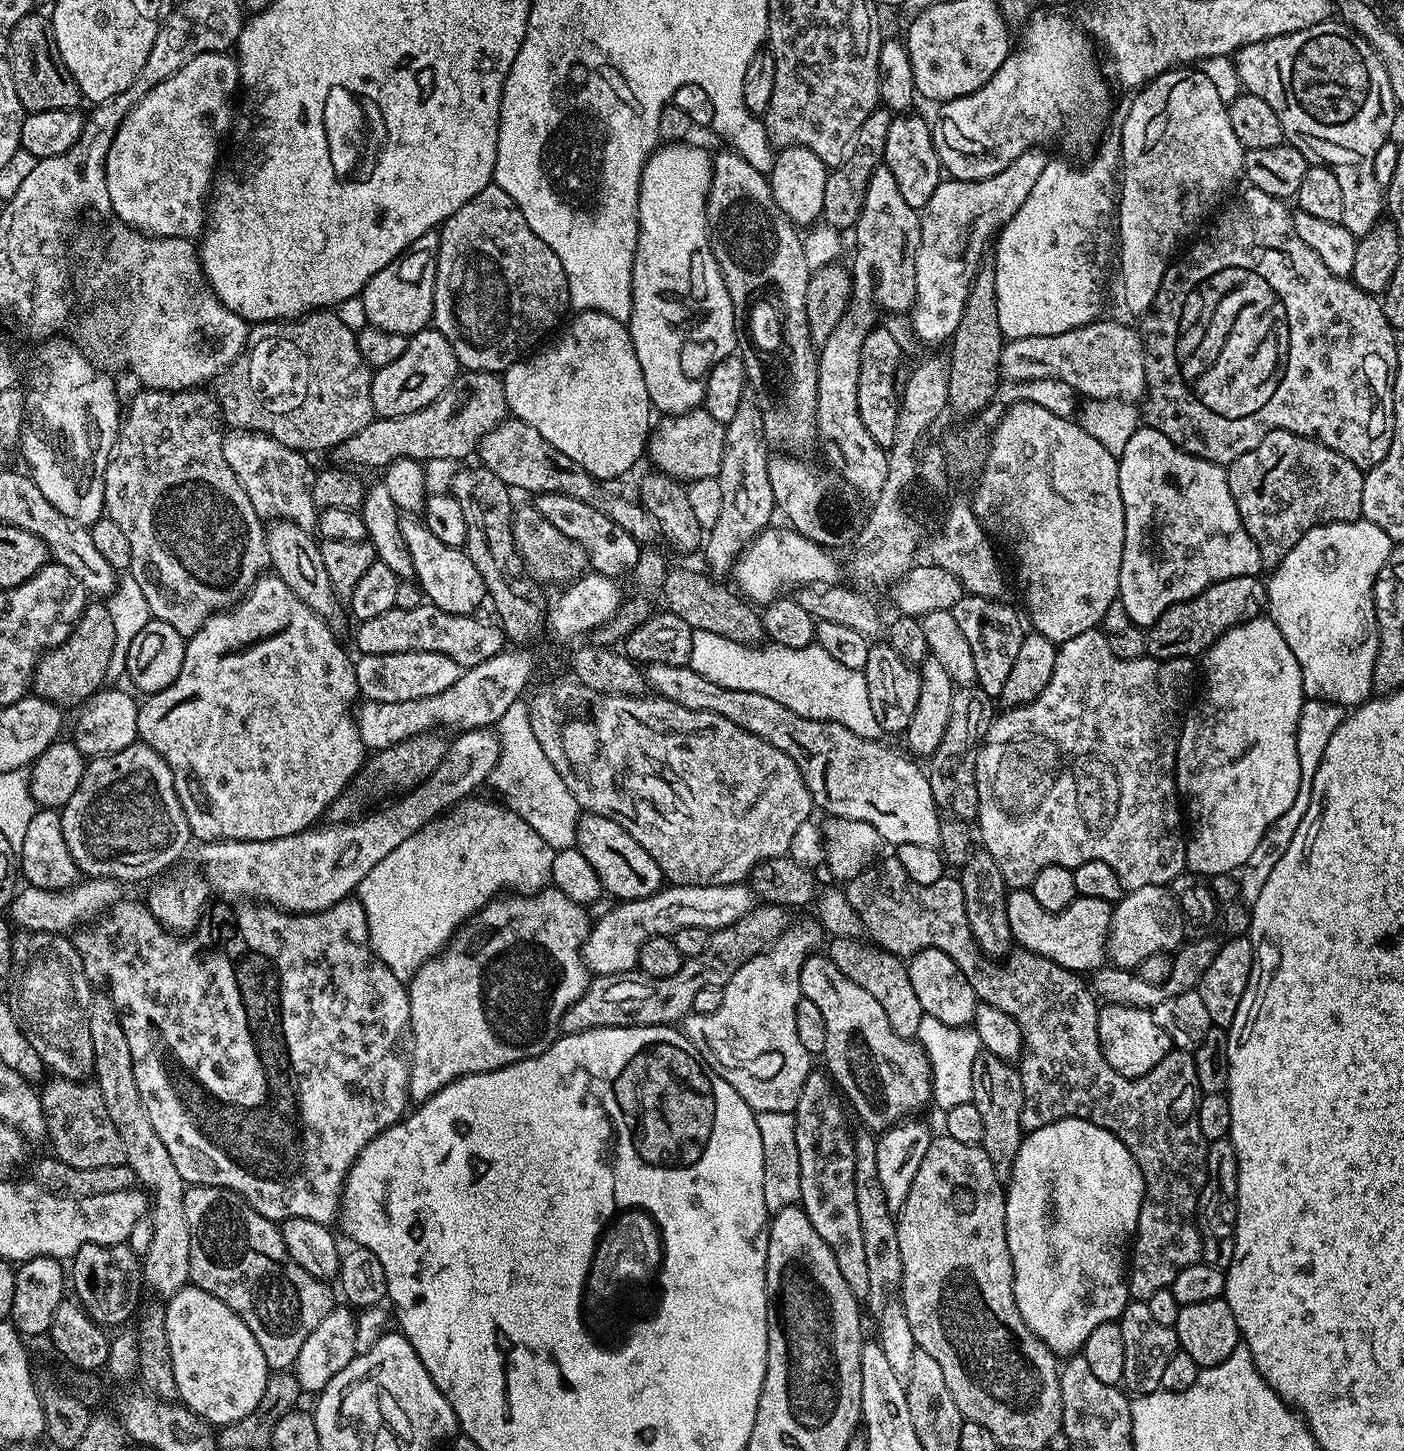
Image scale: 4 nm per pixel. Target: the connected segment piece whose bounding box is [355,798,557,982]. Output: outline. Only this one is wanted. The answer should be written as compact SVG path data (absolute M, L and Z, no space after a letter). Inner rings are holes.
M469 798L432 823L425 824L419 832L406 838L398 850L390 850L390 854L386 854L386 858L382 858L382 862L378 862L378 866L374 866L356 887L355 895L364 907L368 923L368 943L399 980L411 980L427 960L443 952L449 940L476 913L505 890L533 896L549 887L557 849L546 846L542 837L520 815L503 803L491 804L488 800L476 799Z

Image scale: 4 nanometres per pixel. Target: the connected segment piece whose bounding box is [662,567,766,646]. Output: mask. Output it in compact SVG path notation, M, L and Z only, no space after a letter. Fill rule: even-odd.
M676 567L669 571L662 589L662 597L668 603L665 604L667 611L678 614L678 618L682 618L682 622L686 622L694 630L710 630L710 634L722 634L722 638L730 638L739 644L763 645L766 637L761 613L731 587L723 588L722 585L715 584L720 582L701 572L695 572L692 568Z

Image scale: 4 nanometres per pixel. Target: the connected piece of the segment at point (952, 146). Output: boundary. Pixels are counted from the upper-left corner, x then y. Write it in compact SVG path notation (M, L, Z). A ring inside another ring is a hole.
M1033 11L1023 25L1020 45L1009 51L996 73L981 88L974 90L974 94L946 100L939 105L940 117L936 124L934 120L932 141L941 169L951 179L990 178L998 174L998 170L1006 170L1018 154L1045 143L1045 138L1053 135L1064 135L1068 144L1093 145L1100 140L1114 104L1112 100L1108 101L1108 84L1096 61L1097 49L1083 27L1075 19L1072 20L1067 20L1060 12Z

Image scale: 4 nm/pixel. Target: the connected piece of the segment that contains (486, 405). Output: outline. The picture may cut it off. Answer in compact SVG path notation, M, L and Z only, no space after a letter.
M461 371L456 381L452 383L434 403L418 410L414 414L395 416L394 418L373 418L358 434L346 438L338 447L331 449L330 456L344 466L356 466L361 464L364 468L377 468L383 470L390 462L394 462L399 456L405 456L411 460L425 462L432 458L446 458L457 462L464 462L468 455L477 451L480 440L490 430L494 430L509 415L506 400L506 390L503 379L497 373L486 371Z

